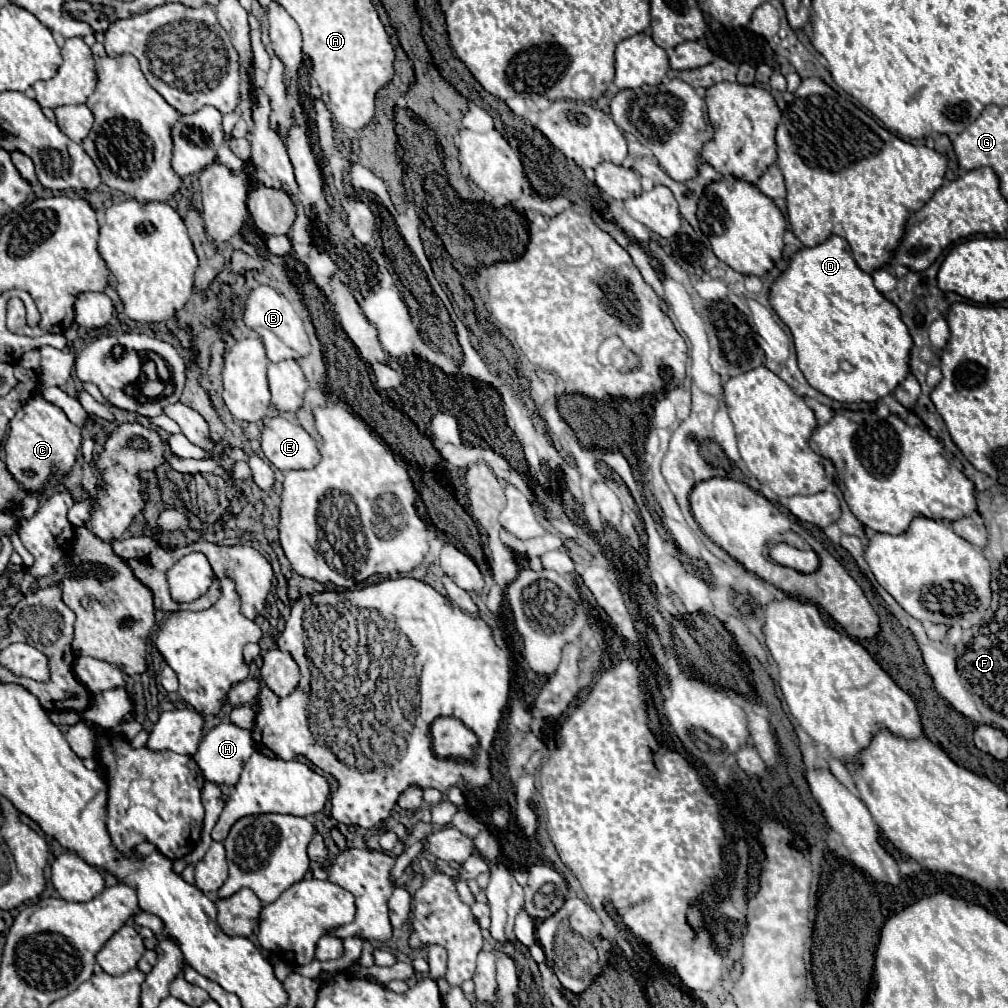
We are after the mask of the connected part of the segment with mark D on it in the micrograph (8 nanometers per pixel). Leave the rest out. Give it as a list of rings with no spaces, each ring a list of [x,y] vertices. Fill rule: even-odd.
[[[831,236],[819,246],[795,252],[789,270],[775,280],[769,292],[769,302],[793,334],[799,370],[821,394],[837,402],[871,404],[891,394],[909,376],[909,352],[913,340],[907,326],[901,322],[901,312],[875,288],[871,274],[855,264],[845,238]]]

